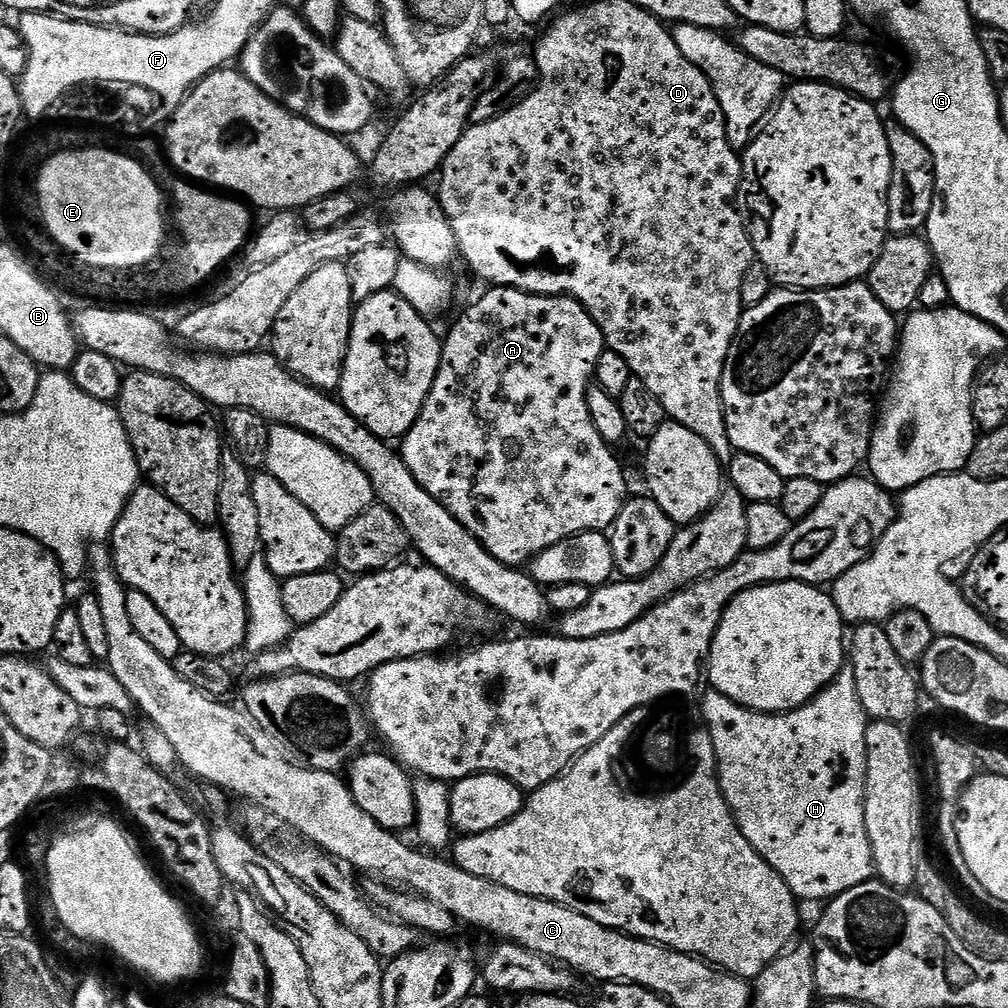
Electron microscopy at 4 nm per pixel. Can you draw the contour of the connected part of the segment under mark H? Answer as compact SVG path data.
M850 666L841 668L835 680L807 704L803 704L800 708L793 708L791 712L779 714L754 712L750 708L736 704L718 691L708 690L708 693L706 692L703 693L705 696L702 720L706 725L707 732L712 736L712 745L716 755L716 775L720 778L720 789L724 795L724 801L728 804L728 809L731 810L736 825L740 828L740 833L748 839L750 846L754 846L754 850L758 850L760 857L784 879L786 886L790 886L790 890L796 895L797 901L820 900L819 902L827 902L832 897L842 894L862 882L873 879L872 847L870 846L870 834L866 834L866 810L864 809L864 791L868 781L866 732L870 717L864 711L862 702L858 698L858 686L854 678L854 670Z

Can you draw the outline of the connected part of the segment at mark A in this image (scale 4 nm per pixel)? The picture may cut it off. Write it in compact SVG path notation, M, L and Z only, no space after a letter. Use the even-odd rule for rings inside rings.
M492 286L487 289L489 292L481 298L477 304L472 304L460 317L456 320L456 325L445 335L442 340L442 359L440 361L440 369L434 378L434 386L430 390L430 394L426 398L426 402L422 406L420 416L416 419L416 425L409 430L407 436L403 437L402 455L406 466L410 466L410 470L414 474L414 478L423 488L428 491L432 497L438 502L442 502L442 506L446 506L446 510L450 510L450 514L454 514L454 518L458 518L458 522L462 522L462 526L466 526L466 530L470 530L470 534L474 534L474 538L478 538L482 542L482 546L494 558L498 558L498 562L510 564L513 566L524 566L529 563L531 557L537 552L546 550L550 546L554 546L558 542L562 542L566 538L570 538L579 532L598 532L601 530L611 529L612 523L618 518L618 514L624 508L625 500L629 499L628 484L624 481L624 472L620 469L620 460L615 456L613 449L602 438L602 434L598 434L598 426L594 426L594 422L590 418L590 406L588 405L588 389L593 387L596 367L598 366L598 358L602 358L602 354L606 351L604 343L604 335L599 326L594 322L594 318L585 310L583 304L573 300L571 296L545 296L535 292L525 292L524 289L515 286Z

